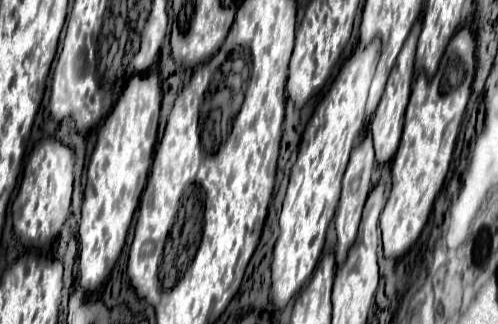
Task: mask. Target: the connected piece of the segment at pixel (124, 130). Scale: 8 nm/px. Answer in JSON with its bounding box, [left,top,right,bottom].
[78,70,162,292]

